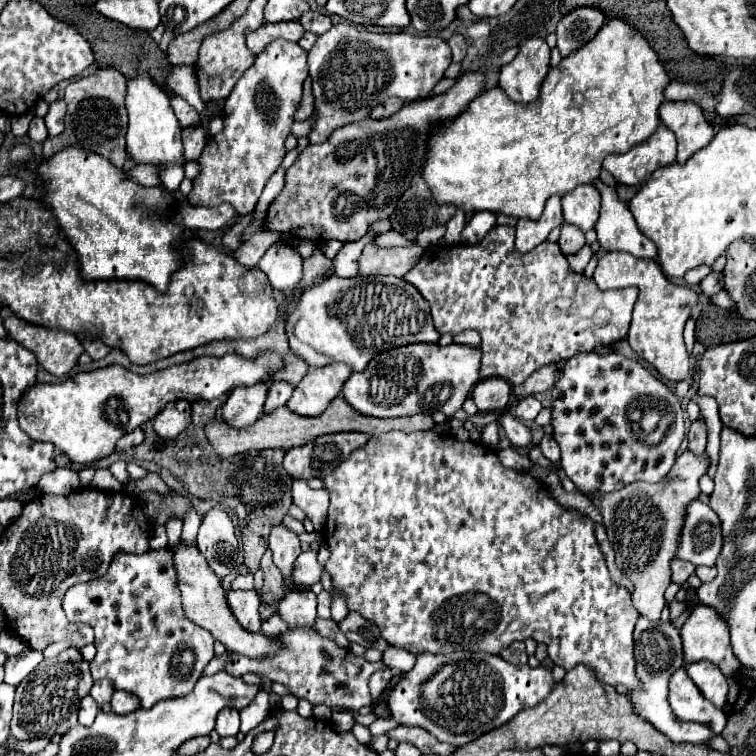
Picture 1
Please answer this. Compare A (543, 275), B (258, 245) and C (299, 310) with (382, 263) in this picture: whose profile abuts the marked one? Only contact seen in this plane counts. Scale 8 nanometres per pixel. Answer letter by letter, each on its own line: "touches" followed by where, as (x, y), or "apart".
A: touches (416, 263)
B: apart
C: touches (380, 274)

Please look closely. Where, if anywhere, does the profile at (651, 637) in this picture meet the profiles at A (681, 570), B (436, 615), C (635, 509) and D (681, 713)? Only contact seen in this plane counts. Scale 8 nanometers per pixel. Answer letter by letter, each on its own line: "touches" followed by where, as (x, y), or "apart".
A: apart
B: touches (635, 662)
C: touches (648, 619)
D: touches (675, 714)

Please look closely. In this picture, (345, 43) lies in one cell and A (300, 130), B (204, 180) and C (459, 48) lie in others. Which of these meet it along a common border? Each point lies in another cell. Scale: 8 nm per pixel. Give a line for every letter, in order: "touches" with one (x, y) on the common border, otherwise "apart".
A: touches (312, 124)
B: touches (307, 63)
C: touches (450, 50)

